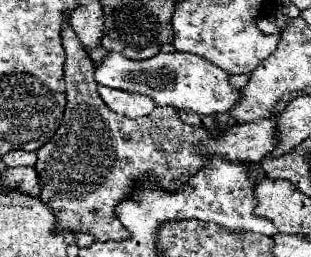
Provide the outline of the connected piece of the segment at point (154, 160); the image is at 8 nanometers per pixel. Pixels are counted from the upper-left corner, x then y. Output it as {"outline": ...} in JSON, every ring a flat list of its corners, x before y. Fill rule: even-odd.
{"outline":[[69,19,63,21,61,41,67,55,67,109,55,137,37,151,35,165,41,181,41,201,53,207,59,223,57,229,91,233,97,241,121,241,125,229,121,229,121,223,113,217,113,205,129,193,129,185,133,185,137,177,155,175,165,189,177,191,209,161,209,155,259,163,277,147,275,119,233,125,225,135,213,139,203,127,185,125,177,117,177,109,169,107,157,107,141,119,121,117,101,101,97,83,93,81,93,61,71,29]]}

